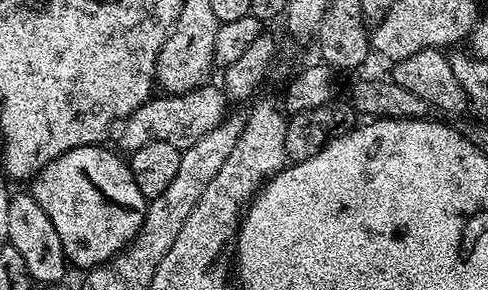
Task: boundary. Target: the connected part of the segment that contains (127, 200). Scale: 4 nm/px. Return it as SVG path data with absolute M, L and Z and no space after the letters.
M83 146L66 152L40 171L32 188L36 203L44 209L46 216L50 216L50 224L54 224L55 230L58 231L65 258L80 270L95 271L111 263L121 252L127 251L140 237L146 219L146 200L142 192L138 192L138 184L134 184L131 165L125 159L123 162L118 155L104 149L108 148Z

